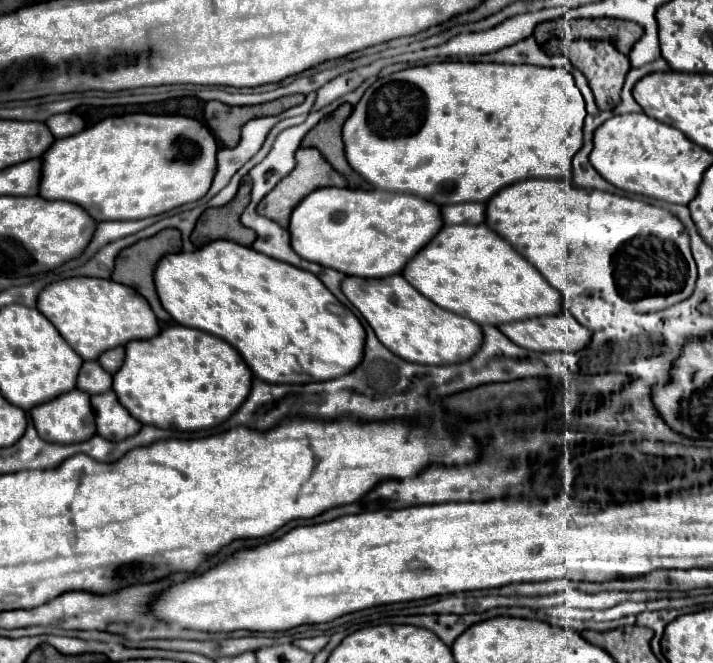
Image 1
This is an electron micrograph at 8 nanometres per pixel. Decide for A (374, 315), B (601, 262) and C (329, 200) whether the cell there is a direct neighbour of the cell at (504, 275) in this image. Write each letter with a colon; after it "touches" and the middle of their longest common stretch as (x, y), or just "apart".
A: touches (435, 303)
B: touches (520, 255)
C: touches (421, 248)

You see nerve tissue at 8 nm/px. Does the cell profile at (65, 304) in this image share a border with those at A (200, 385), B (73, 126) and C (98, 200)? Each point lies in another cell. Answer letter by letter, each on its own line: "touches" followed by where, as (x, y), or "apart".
A: touches (146, 338)
B: apart
C: apart

